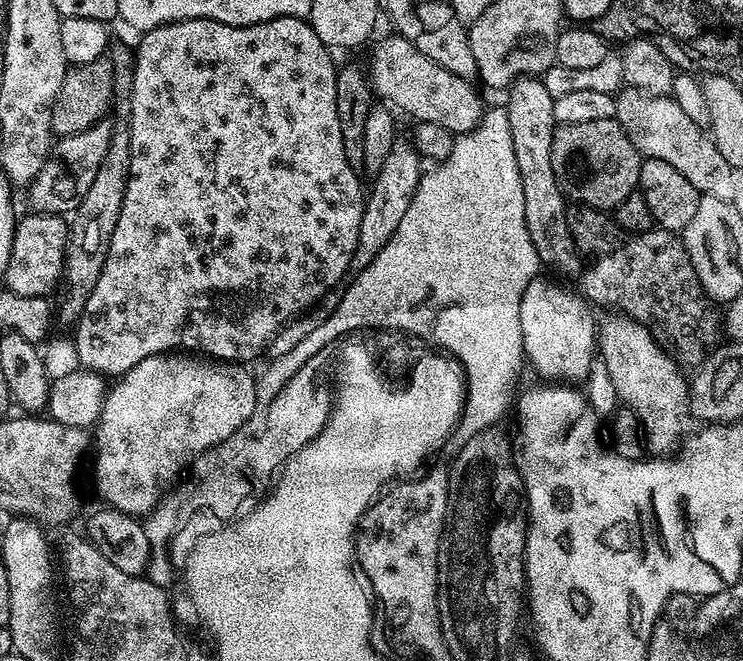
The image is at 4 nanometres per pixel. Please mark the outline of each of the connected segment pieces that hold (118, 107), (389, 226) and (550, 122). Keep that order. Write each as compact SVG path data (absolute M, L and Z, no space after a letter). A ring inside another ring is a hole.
M113 43L110 48L110 59L112 62L112 91L114 93L112 145L106 154L106 158L102 158L102 166L98 166L98 174L94 174L94 186L90 186L90 190L86 190L86 198L82 198L82 202L76 207L75 213L71 217L68 248L64 251L64 274L62 277L64 297L60 300L60 320L64 324L68 324L68 326L75 325L80 311L86 306L86 302L102 274L102 266L106 262L108 251L110 250L110 238L114 238L114 226L118 226L118 218L122 214L122 198L126 198L126 186L128 185L128 175L130 175L130 162L132 161L132 129L130 121L132 118L133 49L131 47L127 48L124 44Z
M397 142L390 150L386 162L382 162L382 170L375 173L376 182L367 191L364 201L364 213L362 214L362 226L358 226L358 246L352 259L352 268L359 270L370 266L374 258L394 238L394 230L398 230L398 222L410 210L410 202L414 202L414 194L420 185L422 175L422 157L411 143Z
M521 76L507 89L506 96L510 134L522 178L526 224L530 240L534 242L534 250L545 269L553 268L564 276L579 277L582 272L582 257L568 229L570 204L564 201L566 192L562 187L561 177L556 175L552 165L552 143L558 127L554 118L554 98L550 90L546 90L543 79L536 76Z

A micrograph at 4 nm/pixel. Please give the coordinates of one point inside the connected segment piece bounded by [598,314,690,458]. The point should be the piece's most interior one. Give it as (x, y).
(645, 377)

